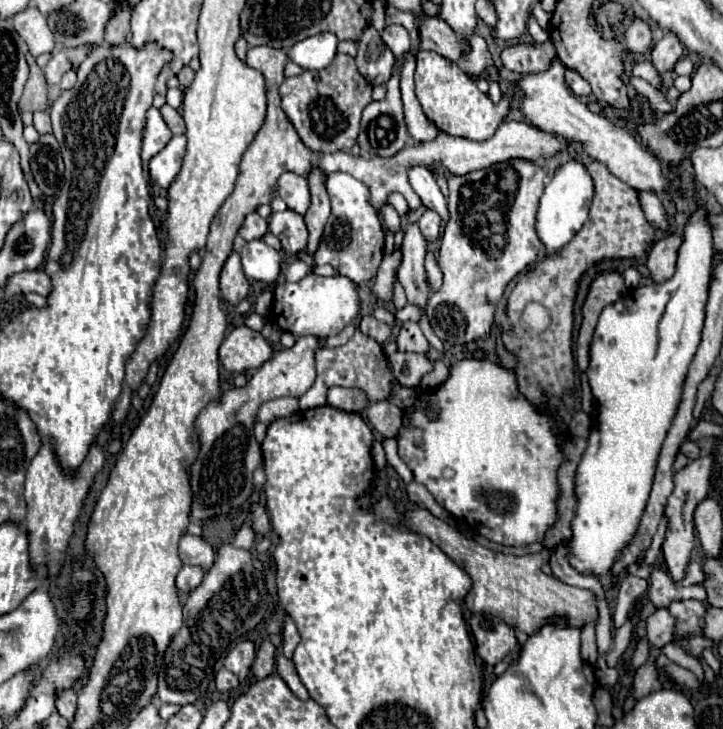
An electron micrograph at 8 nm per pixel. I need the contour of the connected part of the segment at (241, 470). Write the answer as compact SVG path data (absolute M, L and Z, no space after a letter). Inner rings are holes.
M300 336L288 350L280 350L256 374L244 388L230 388L216 404L208 404L196 420L196 432L200 440L198 460L190 468L192 482L192 512L194 520L206 520L226 514L232 508L240 508L252 494L252 474L262 460L260 444L254 438L254 416L262 402L276 396L302 396L316 378L316 350L324 346L318 336Z

